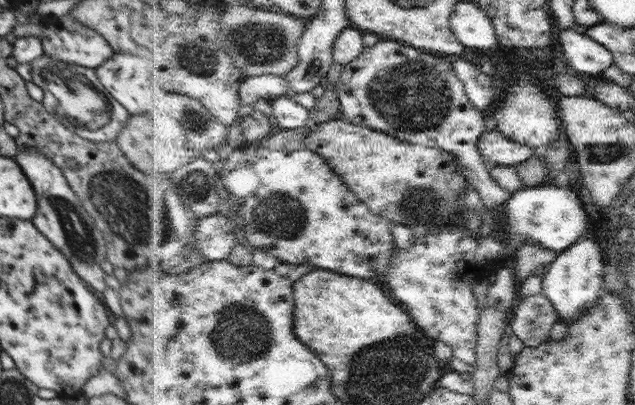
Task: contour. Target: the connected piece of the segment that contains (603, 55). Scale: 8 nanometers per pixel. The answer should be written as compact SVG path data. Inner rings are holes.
M561 29L564 54L581 76L600 76L615 62L611 51L593 40L588 33L573 29Z

